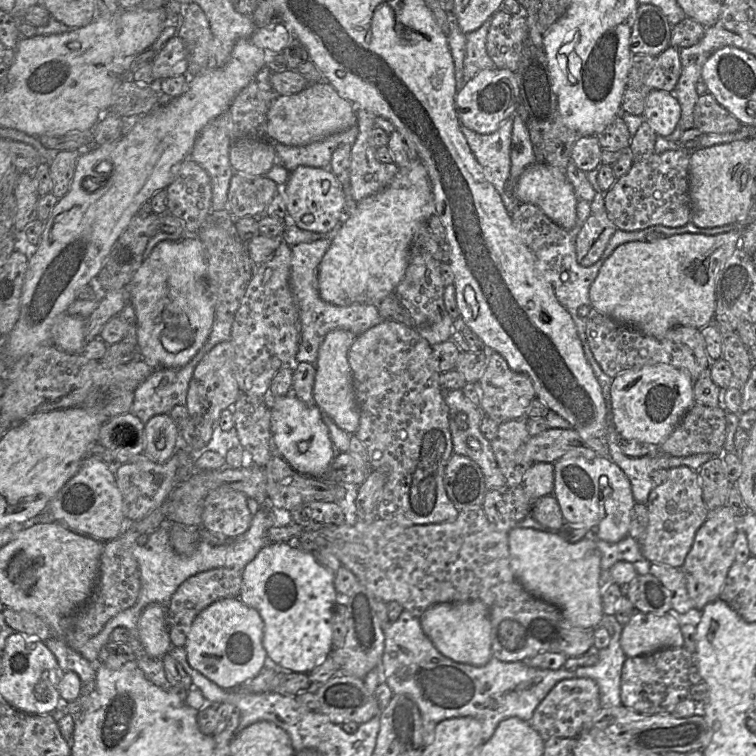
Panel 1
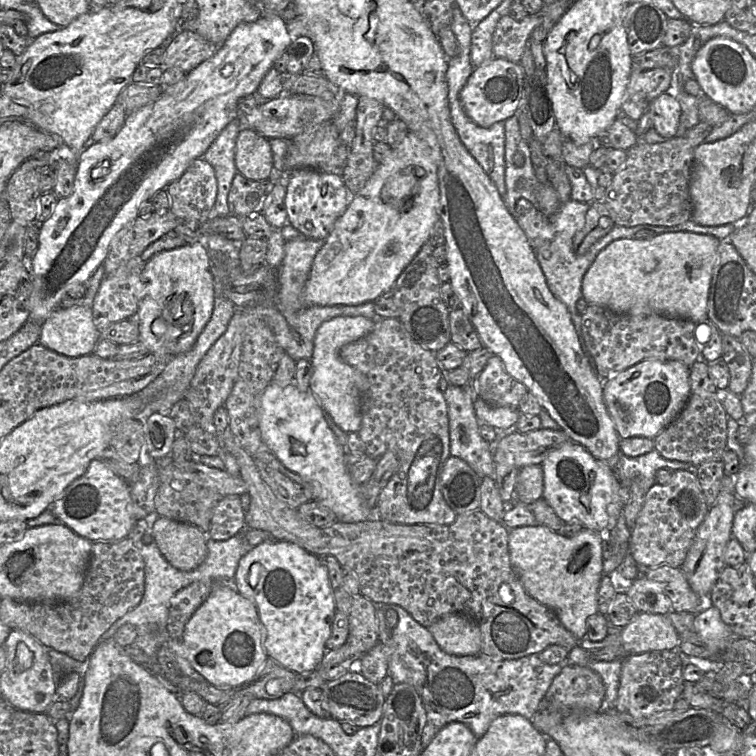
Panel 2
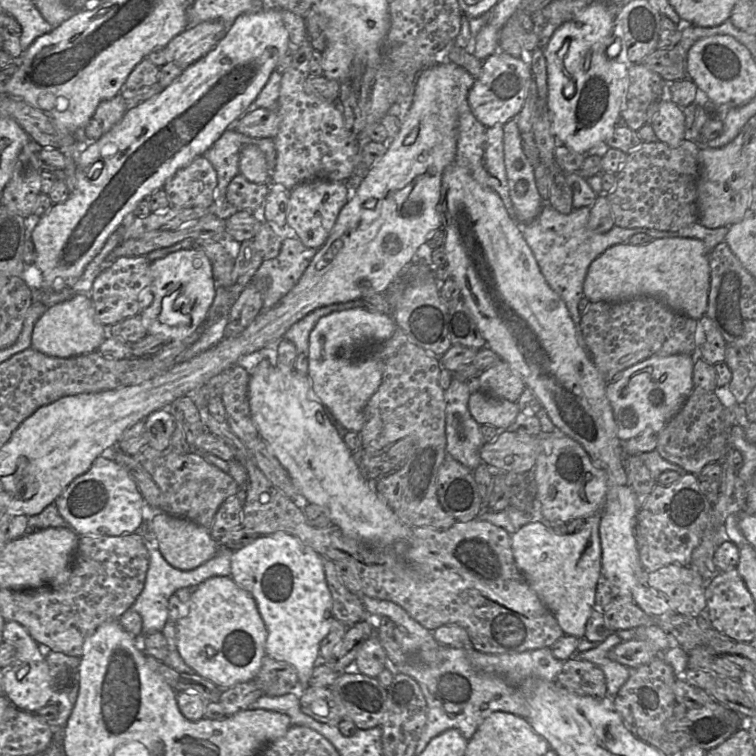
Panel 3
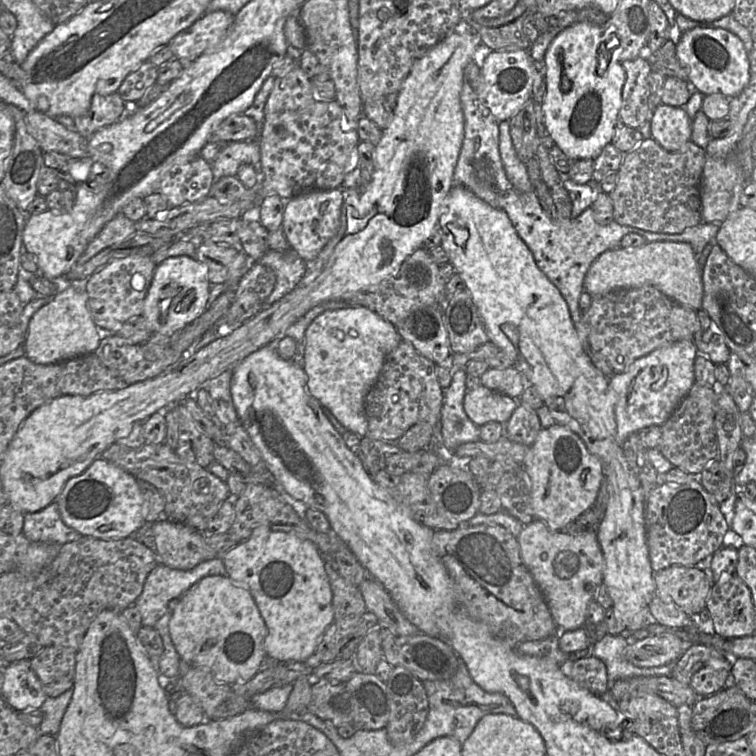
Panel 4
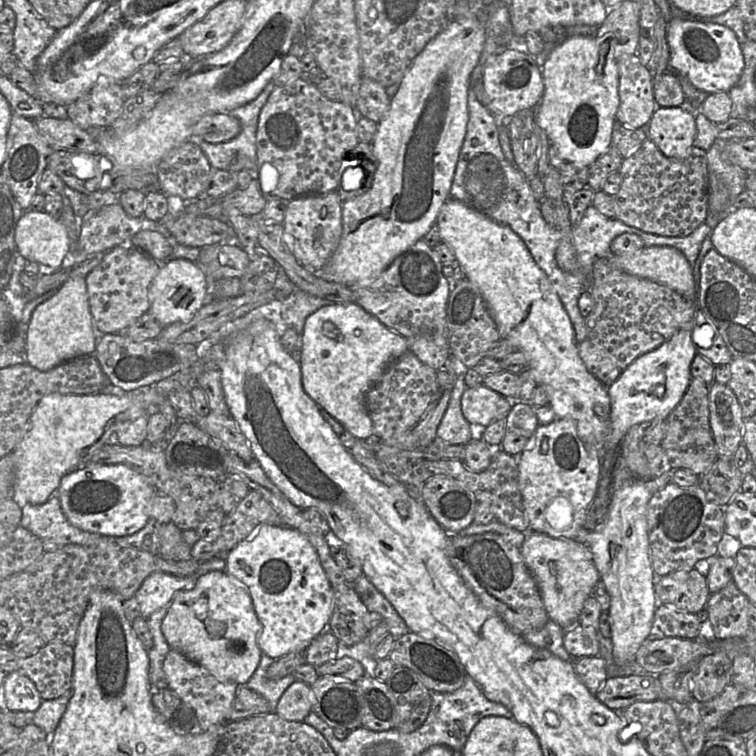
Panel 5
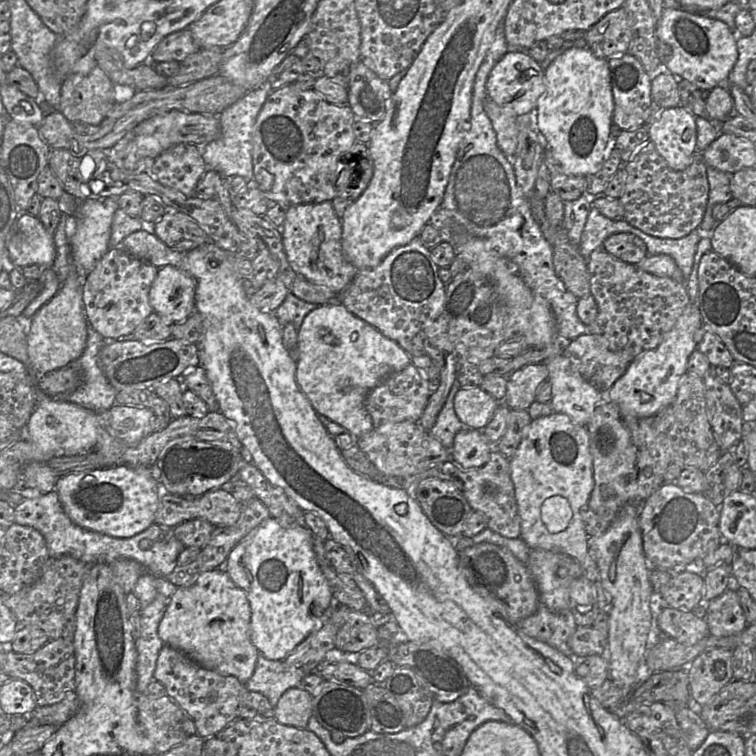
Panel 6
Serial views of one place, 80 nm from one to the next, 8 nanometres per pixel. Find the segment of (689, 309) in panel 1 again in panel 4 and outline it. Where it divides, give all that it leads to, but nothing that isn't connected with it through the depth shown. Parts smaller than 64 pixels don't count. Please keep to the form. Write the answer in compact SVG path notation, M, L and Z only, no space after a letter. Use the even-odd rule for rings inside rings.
M653 241L638 247L606 250L591 263L583 285L584 291L592 297L651 285L684 307L695 311L702 309L702 271L691 245L684 242Z

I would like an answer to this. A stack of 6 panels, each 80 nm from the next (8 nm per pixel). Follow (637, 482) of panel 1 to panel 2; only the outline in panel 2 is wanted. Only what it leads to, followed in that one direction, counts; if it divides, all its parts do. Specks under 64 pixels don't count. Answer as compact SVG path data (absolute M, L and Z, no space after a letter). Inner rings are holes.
M655 449L636 457L628 457L620 452L616 465L616 476L622 487L628 488L628 492L631 481L634 478L641 478L643 480L643 488L647 492L656 483L655 475L661 468L691 471L696 475L699 466L687 462L665 459Z

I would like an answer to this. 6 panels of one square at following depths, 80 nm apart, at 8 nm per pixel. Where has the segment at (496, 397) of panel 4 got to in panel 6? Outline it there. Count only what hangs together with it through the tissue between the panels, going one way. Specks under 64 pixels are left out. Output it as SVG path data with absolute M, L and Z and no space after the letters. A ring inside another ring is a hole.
M480 386L461 387L454 397L454 410L465 427L483 430L500 403Z

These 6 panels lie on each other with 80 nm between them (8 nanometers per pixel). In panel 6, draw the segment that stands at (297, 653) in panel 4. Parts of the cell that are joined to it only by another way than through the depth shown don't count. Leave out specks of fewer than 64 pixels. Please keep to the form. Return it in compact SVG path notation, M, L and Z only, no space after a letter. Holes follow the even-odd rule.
M274 517L264 520L241 539L230 552L225 571L234 583L243 589L251 607L251 640L269 660L283 660L309 634L328 619L335 603L331 588L318 564L308 527L288 528Z

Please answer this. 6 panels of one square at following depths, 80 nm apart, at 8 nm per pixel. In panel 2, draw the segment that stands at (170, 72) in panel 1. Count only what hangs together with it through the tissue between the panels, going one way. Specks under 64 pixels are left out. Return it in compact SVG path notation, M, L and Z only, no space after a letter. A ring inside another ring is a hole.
M185 29L175 35L167 46L161 68L178 68L188 73L213 56L217 50L198 33Z

